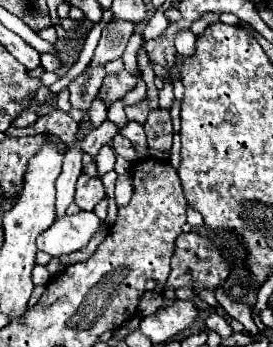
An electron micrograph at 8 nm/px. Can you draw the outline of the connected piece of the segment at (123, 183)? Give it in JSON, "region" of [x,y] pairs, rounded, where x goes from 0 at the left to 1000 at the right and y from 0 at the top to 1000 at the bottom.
{"region":[[[458,496],[429,513],[429,536],[421,536],[421,576],[429,576],[429,594],[458,594],[487,565],[487,519],[480,519],[480,501]]]}

